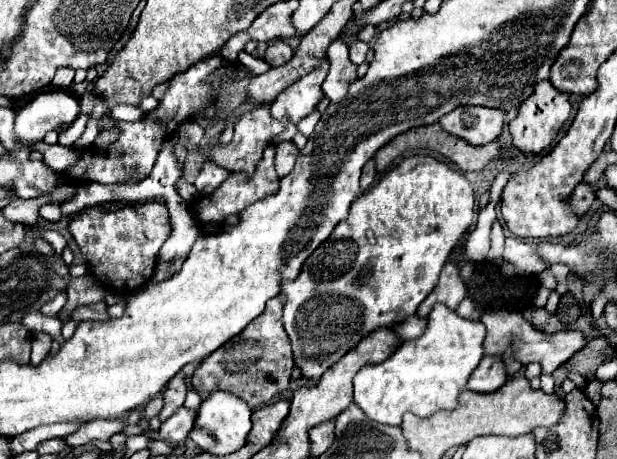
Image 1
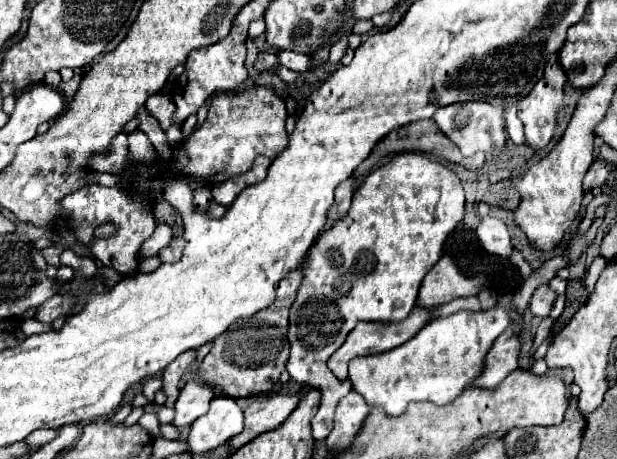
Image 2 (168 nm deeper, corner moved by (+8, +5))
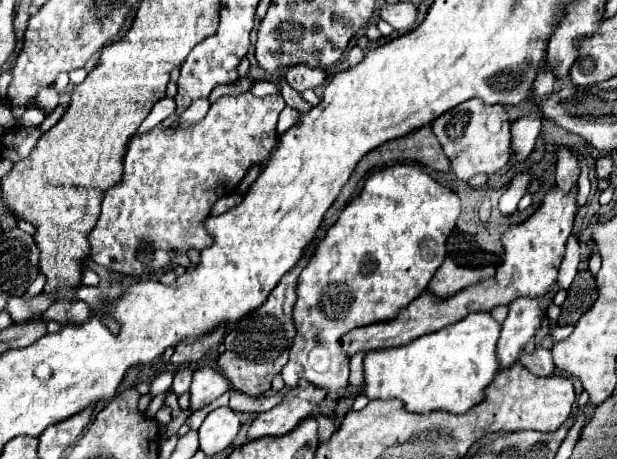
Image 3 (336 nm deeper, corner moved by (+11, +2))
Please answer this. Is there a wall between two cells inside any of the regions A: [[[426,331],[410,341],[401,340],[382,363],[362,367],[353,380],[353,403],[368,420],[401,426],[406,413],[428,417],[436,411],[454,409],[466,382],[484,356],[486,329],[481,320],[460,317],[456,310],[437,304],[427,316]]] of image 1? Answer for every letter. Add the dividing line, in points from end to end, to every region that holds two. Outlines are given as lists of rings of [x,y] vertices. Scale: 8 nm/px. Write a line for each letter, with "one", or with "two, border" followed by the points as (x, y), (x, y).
A: one

